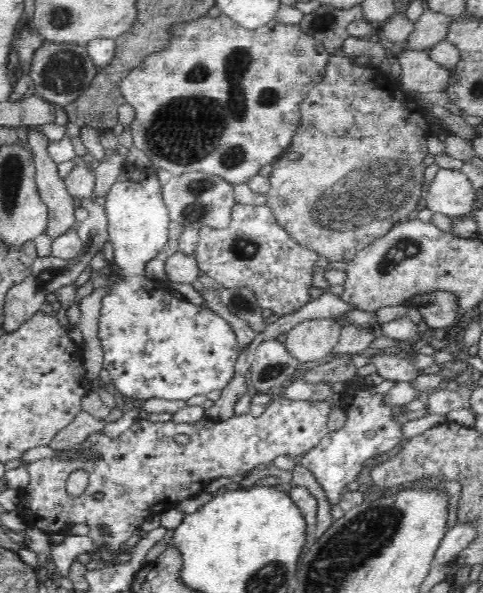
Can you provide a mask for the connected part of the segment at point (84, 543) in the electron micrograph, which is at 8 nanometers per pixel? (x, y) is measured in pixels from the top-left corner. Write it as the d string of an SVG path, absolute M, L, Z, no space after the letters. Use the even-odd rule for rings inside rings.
M43 533L48 535L51 556L56 564L57 571L62 576L68 575L70 566L76 556L87 551L93 551L98 547L87 535L71 534L71 536L66 536L62 542L56 542L52 540L49 533Z

